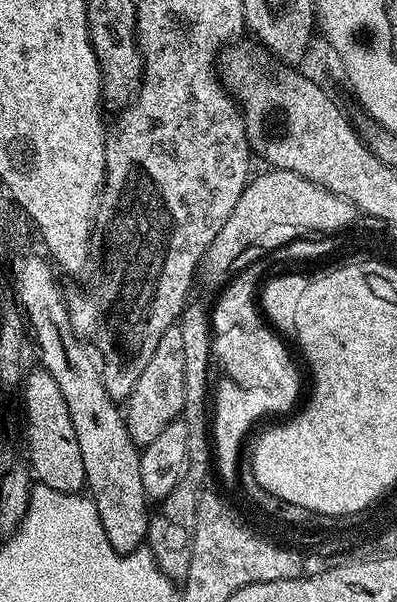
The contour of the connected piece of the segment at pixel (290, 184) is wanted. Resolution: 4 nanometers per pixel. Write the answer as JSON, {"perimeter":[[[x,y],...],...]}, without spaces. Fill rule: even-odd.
{"perimeter":[[[265,169],[262,175],[254,174],[245,184],[239,201],[235,201],[231,217],[227,217],[223,229],[215,233],[215,241],[205,251],[203,275],[205,271],[211,282],[220,284],[221,275],[228,276],[234,270],[233,262],[244,251],[249,251],[260,243],[265,243],[276,235],[276,242],[281,245],[314,233],[321,237],[332,236],[344,227],[351,226],[353,218],[358,218],[358,215],[359,212],[351,201],[331,193],[326,187],[320,187],[318,183],[307,181],[307,177],[299,177],[299,173]]]}

